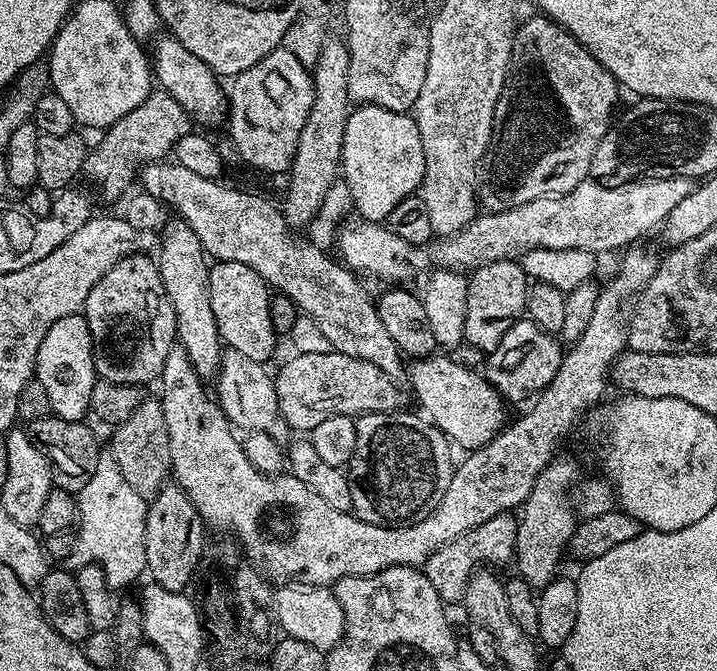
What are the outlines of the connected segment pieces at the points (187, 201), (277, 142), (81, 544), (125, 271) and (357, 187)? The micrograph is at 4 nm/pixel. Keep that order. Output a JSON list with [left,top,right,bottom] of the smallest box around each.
[[138,162,406,382],[226,46,314,173],[71,455,149,590],[82,254,177,384],[341,104,425,223]]

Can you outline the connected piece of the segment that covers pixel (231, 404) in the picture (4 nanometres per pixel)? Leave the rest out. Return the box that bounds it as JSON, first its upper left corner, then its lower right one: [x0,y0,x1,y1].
[214,347,290,442]

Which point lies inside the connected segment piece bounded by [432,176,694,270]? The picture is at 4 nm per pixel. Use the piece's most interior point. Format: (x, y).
(592, 217)

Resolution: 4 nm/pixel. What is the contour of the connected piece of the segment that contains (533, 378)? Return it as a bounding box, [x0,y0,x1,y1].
[483,318,565,401]

